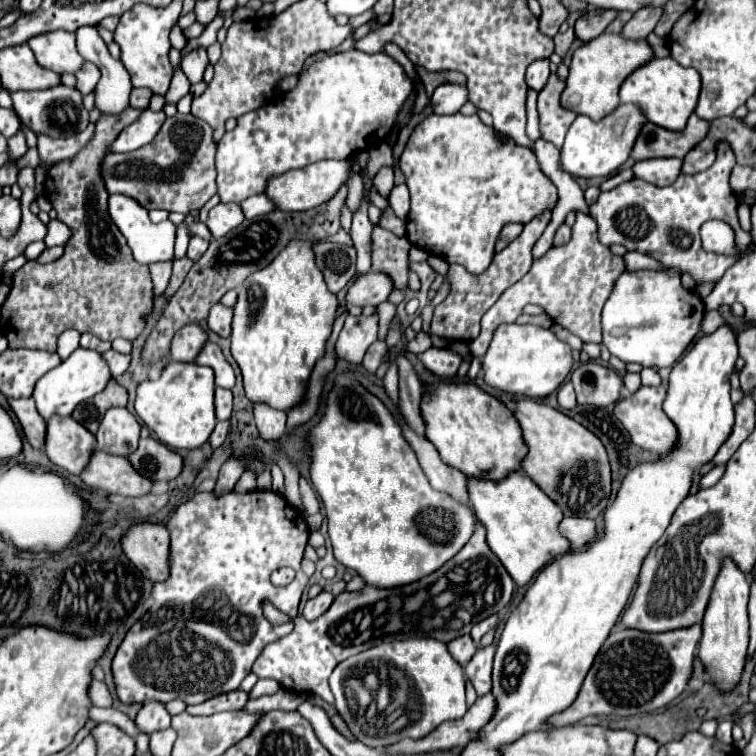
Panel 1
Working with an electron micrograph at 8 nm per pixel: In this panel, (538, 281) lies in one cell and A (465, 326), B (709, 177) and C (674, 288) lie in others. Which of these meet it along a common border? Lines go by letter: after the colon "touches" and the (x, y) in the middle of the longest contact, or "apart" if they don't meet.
A: touches (497, 300)
B: touches (597, 230)
C: touches (604, 303)

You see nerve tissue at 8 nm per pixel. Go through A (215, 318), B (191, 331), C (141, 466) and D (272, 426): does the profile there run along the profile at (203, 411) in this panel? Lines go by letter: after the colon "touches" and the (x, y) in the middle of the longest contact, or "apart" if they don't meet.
A: apart
B: touches (181, 361)
C: touches (164, 443)
D: apart

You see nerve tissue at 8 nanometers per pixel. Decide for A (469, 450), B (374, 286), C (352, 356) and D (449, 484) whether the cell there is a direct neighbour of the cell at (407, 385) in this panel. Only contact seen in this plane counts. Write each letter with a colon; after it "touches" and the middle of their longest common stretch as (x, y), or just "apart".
A: touches (419, 411)
B: apart
C: apart
D: touches (411, 426)

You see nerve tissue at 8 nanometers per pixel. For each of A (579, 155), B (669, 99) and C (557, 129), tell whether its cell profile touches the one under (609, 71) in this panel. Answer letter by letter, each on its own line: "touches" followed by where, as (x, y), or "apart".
A: touches (598, 119)
B: touches (628, 76)
C: touches (562, 103)

